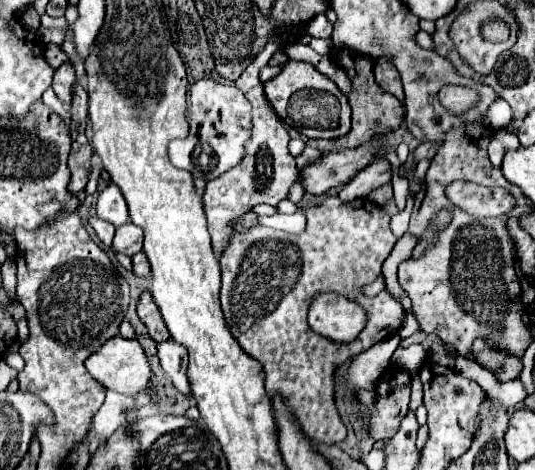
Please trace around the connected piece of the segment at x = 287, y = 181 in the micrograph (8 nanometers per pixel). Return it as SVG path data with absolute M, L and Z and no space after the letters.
M267 42L267 46L255 56L255 60L243 70L243 74L235 80L235 86L245 94L245 98L251 102L251 114L253 114L253 138L245 142L245 158L233 170L227 170L221 174L221 178L215 178L207 184L203 206L209 222L209 234L215 252L223 252L223 248L229 242L229 236L233 234L233 228L229 226L235 222L237 216L249 212L255 204L261 202L281 202L287 198L289 188L297 182L297 164L295 158L289 154L289 134L283 126L283 122L277 118L277 114L271 110L263 86L259 82L259 70L267 66L271 56L279 50L277 42Z

